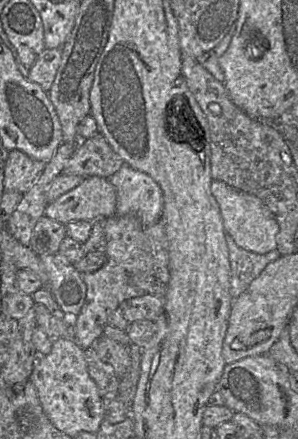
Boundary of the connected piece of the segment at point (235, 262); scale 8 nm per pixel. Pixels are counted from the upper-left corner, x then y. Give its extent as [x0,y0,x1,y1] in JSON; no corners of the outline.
[226,233,281,301]

